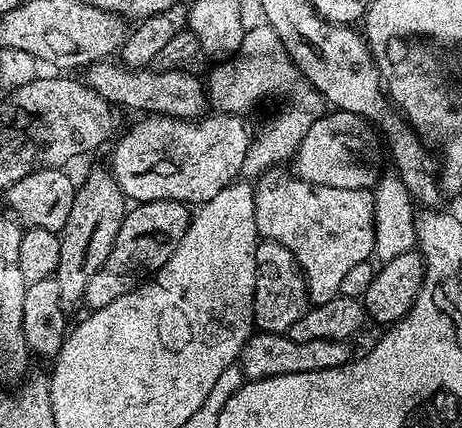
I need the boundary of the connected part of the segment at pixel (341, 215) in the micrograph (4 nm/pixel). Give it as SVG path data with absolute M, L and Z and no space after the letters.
M275 174L260 179L255 188L255 221L259 235L265 240L281 242L281 246L289 250L291 260L299 263L299 268L307 279L305 292L312 305L329 302L339 295L339 287L347 271L352 266L357 266L357 262L372 259L375 250L375 197L366 188L341 190L306 184L290 175L273 175Z

